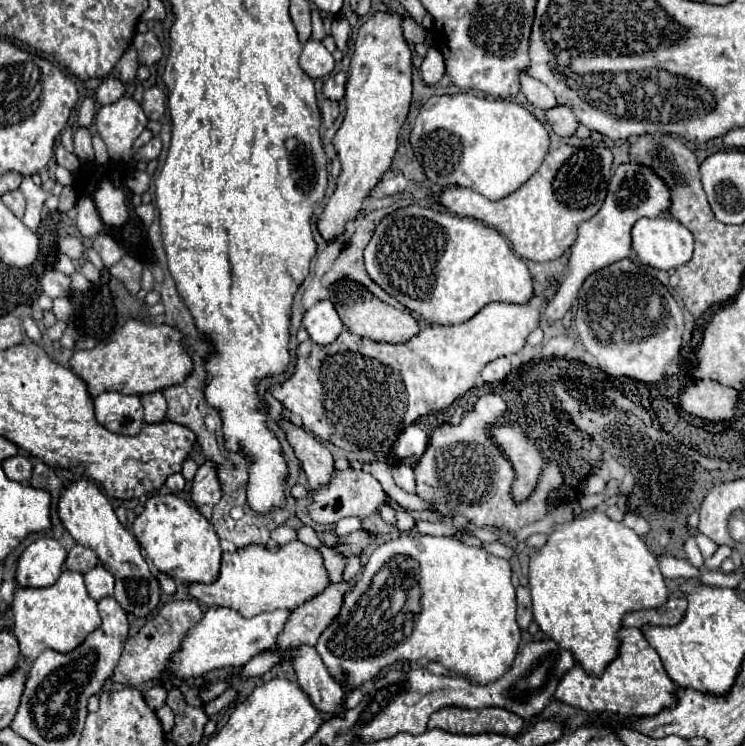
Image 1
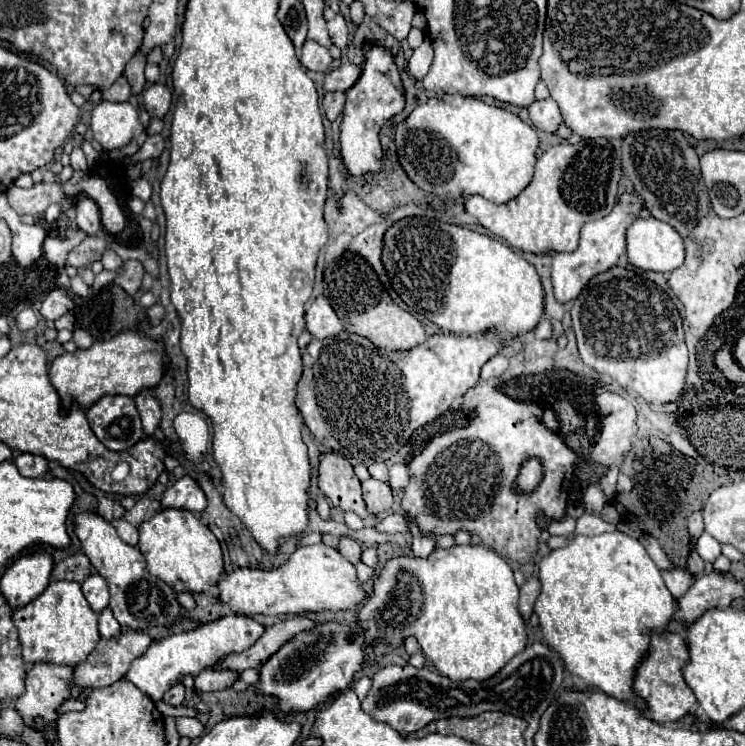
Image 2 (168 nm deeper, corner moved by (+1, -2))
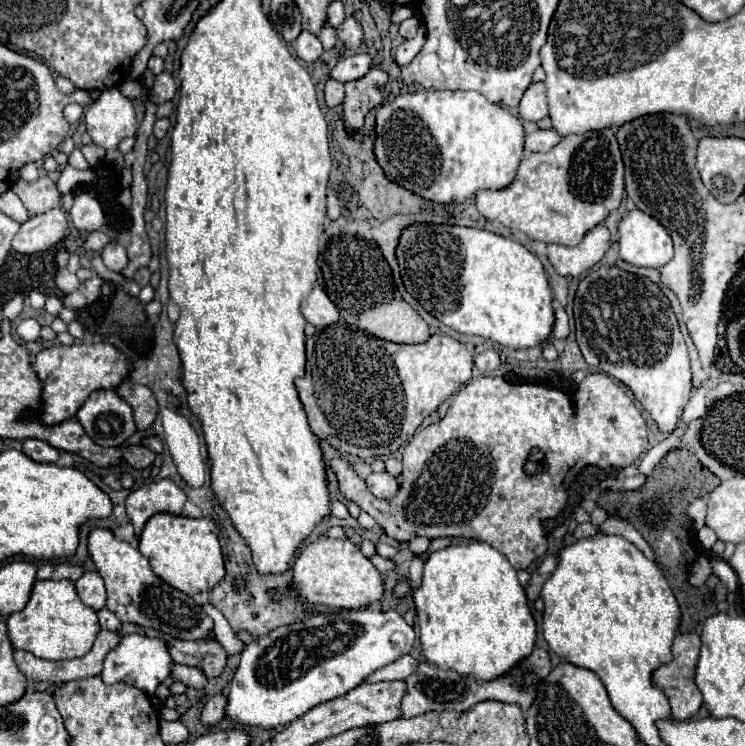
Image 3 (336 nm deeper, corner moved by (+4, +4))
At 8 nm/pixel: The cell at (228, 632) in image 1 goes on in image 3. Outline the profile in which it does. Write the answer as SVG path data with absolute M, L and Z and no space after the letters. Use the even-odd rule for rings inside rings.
M125 634L121 636L119 644L107 652L103 660L103 670L101 670L101 680L105 684L115 684L115 682L125 682L125 684L137 684L139 690L145 694L155 694L155 688L169 676L173 666L173 660L167 650L165 638L147 638L143 634Z

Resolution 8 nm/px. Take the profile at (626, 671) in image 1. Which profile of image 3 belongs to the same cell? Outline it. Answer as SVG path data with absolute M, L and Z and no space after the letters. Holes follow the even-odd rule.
M691 632L691 634L677 634L673 640L673 660L669 664L663 664L659 670L655 670L653 674L653 684L659 686L671 704L671 712L673 718L677 722L689 720L691 716L695 716L703 704L703 696L695 684L695 666L699 660L699 648L701 648L701 638L699 634Z

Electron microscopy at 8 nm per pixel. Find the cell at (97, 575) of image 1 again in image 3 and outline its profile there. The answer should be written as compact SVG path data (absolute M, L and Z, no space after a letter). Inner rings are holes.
M85 572L75 582L75 588L77 588L77 594L83 600L83 604L93 608L95 612L99 612L105 606L105 600L107 600L105 584L103 584L103 578L97 572Z

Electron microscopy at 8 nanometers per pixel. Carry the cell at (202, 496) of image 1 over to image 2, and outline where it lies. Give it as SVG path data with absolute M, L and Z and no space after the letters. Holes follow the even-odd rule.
M192 476L176 480L162 498L162 508L182 508L190 512L204 512L208 506L206 496Z

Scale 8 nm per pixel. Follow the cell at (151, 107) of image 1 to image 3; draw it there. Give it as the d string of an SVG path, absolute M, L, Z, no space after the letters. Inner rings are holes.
M161 72L157 78L155 78L155 84L153 84L153 90L151 90L151 98L155 104L163 104L167 100L173 100L175 96L175 80L169 72Z

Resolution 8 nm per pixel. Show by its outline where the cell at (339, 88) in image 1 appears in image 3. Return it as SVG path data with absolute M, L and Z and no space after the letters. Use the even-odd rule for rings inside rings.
M353 54L337 62L337 66L331 70L331 78L339 82L359 80L369 72L371 66L373 66L373 58L369 54Z

